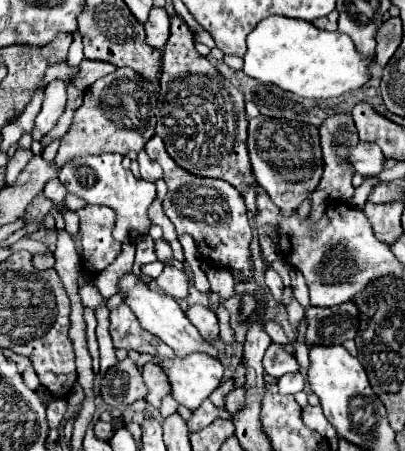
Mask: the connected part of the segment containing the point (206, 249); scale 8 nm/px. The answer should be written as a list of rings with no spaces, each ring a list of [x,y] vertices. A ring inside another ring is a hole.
[[[154,136],[144,150],[152,160],[162,166],[164,180],[168,184],[164,212],[174,224],[178,238],[190,234],[196,242],[200,260],[212,268],[230,270],[234,282],[252,280],[252,228],[248,222],[248,210],[242,200],[242,194],[232,184],[226,184],[222,180],[202,180],[200,176],[190,176],[188,172],[182,172],[182,168],[178,168],[178,164],[174,164],[174,160],[170,160],[166,150],[162,148],[162,140],[158,140],[158,136]]]

